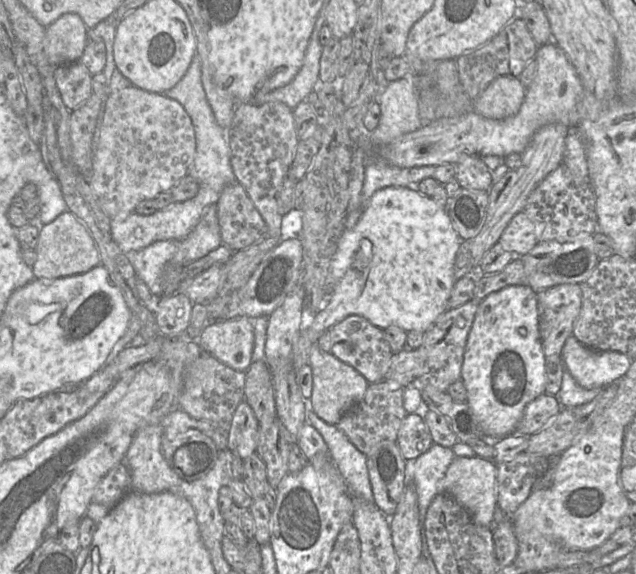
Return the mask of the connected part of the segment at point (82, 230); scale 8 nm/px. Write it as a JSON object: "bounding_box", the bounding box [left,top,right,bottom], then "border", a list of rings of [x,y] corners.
{"bounding_box":[33,211,101,279],"border":[[[66,211],[46,225],[40,225],[36,246],[37,261],[33,265],[35,278],[56,279],[83,274],[101,264],[101,256],[95,239],[83,220]]]}

